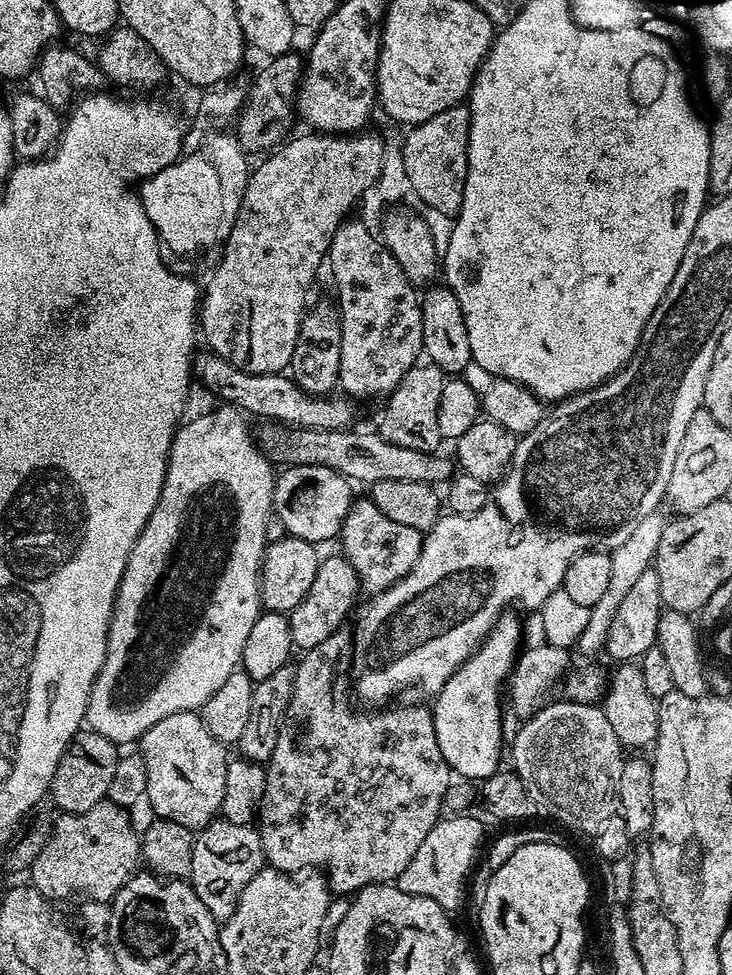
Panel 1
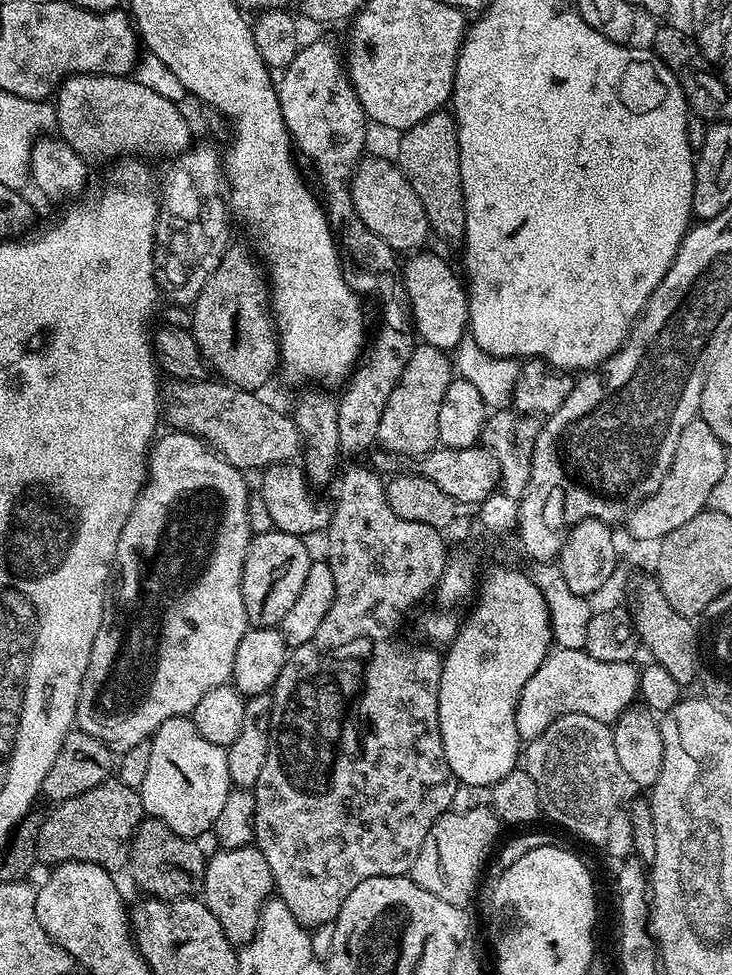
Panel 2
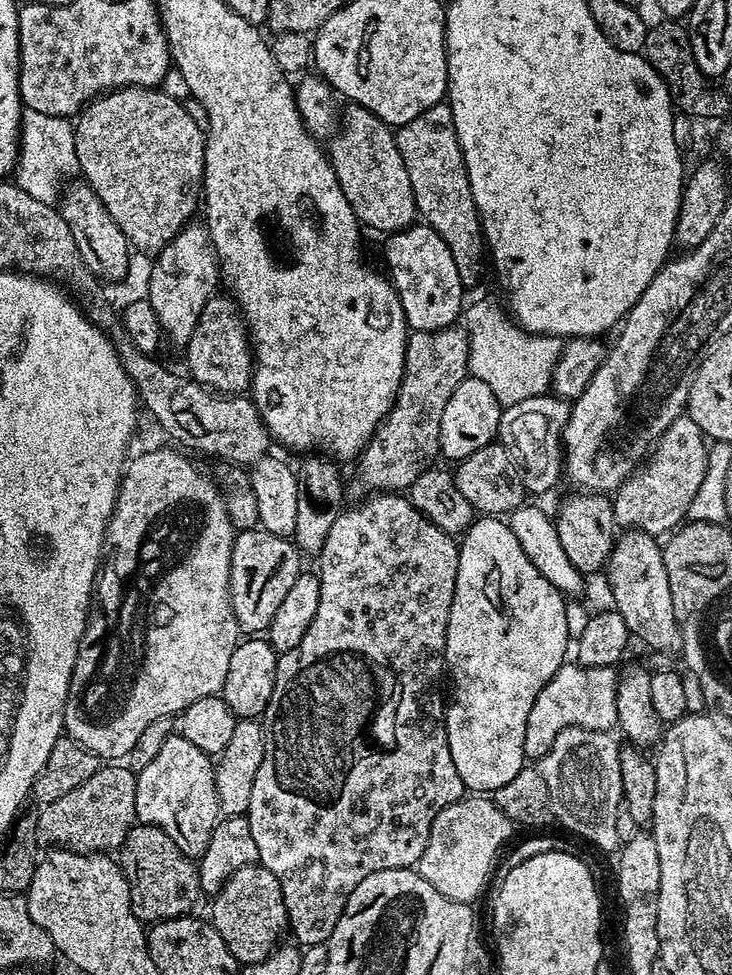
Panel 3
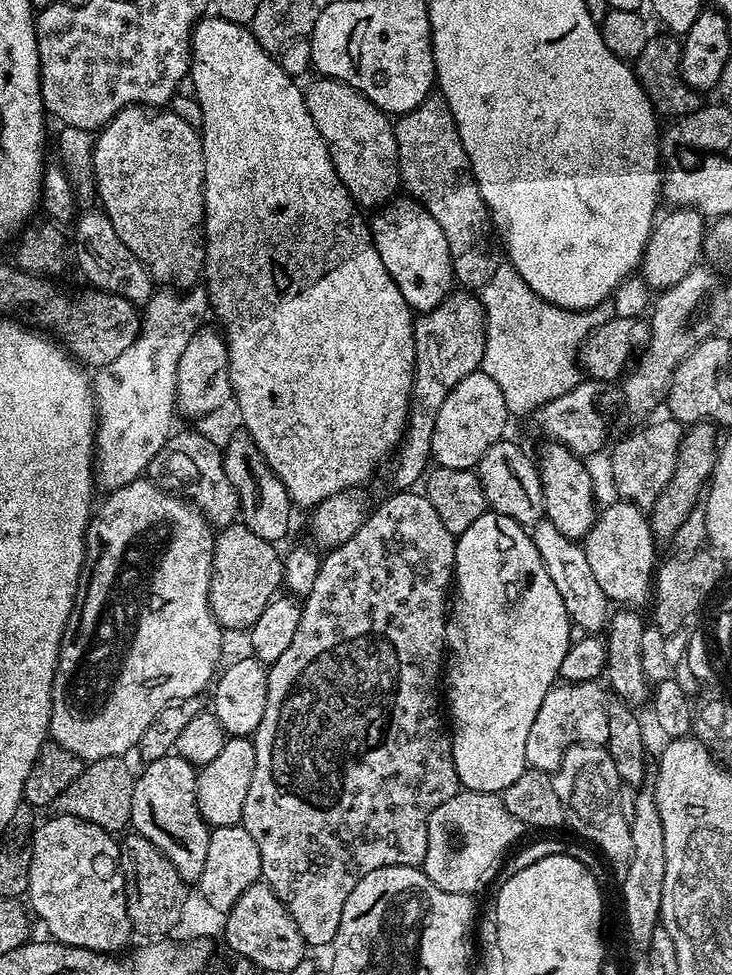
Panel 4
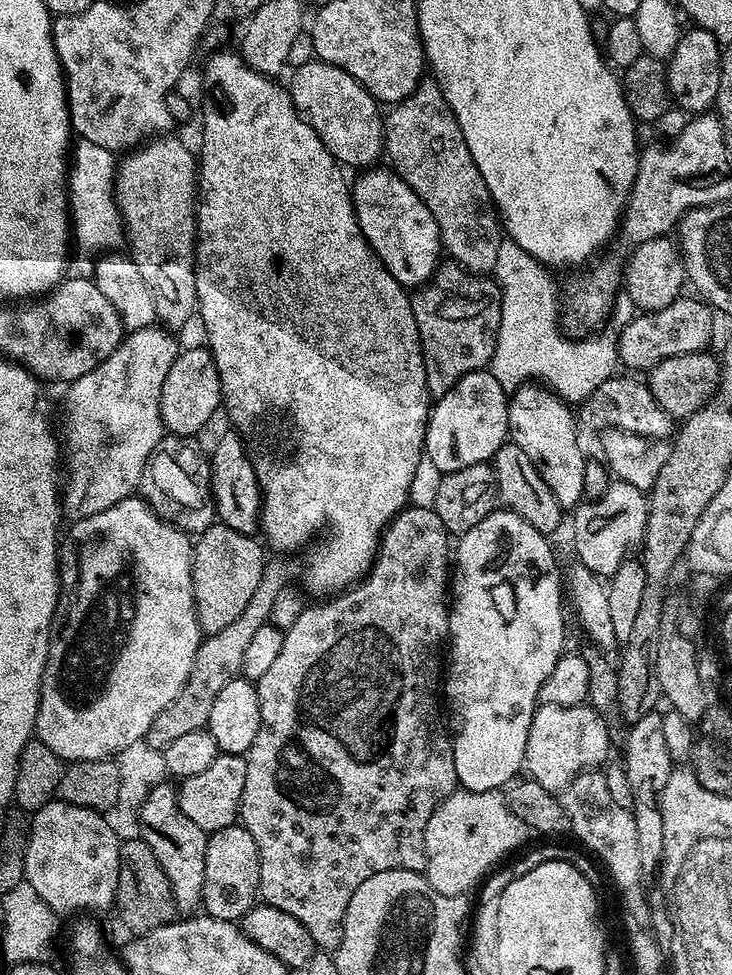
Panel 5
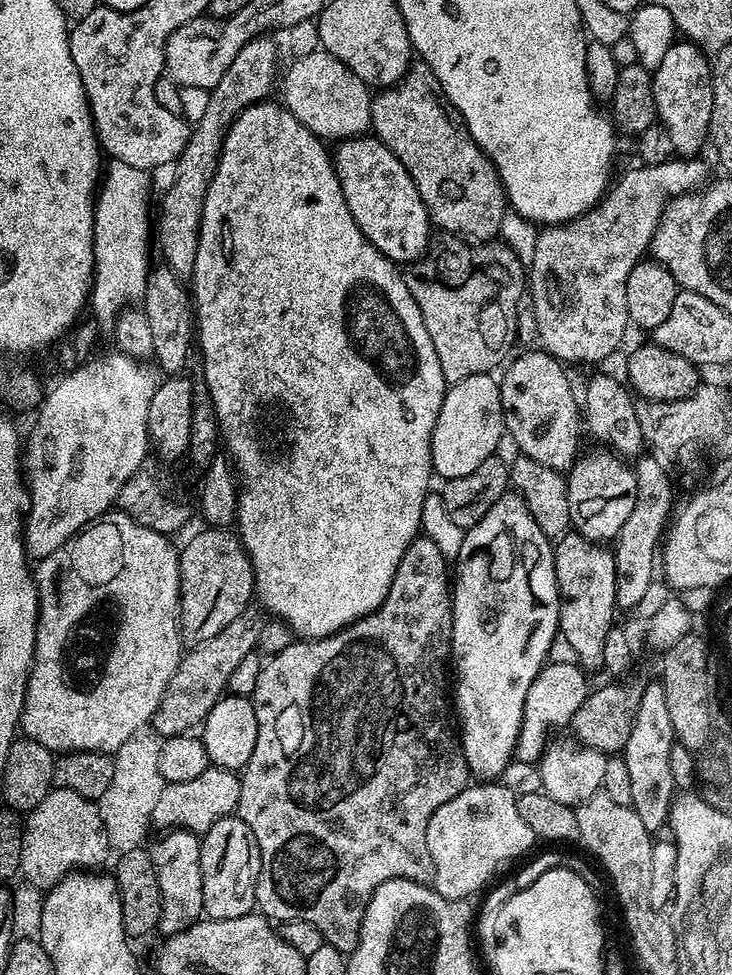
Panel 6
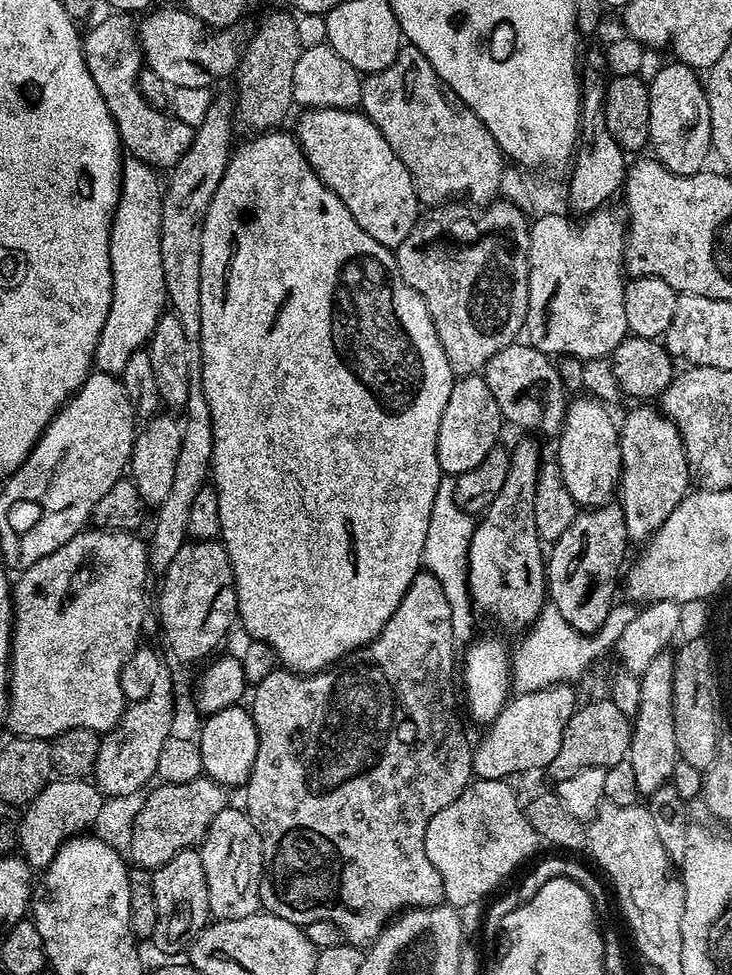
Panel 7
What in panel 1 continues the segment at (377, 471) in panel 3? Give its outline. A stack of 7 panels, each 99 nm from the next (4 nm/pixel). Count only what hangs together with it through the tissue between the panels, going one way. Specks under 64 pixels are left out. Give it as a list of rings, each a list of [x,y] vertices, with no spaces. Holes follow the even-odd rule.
[[[431,362],[417,363],[398,382],[398,386],[386,398],[388,404],[380,416],[378,431],[384,440],[394,442],[394,446],[404,446],[410,450],[436,452],[442,441],[438,430],[438,402],[442,399],[442,386],[446,373]]]

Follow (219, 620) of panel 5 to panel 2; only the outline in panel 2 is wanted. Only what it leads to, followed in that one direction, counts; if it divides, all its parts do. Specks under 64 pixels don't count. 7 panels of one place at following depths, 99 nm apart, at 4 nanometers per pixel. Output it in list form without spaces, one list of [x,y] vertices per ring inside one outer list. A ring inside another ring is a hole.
[[[276,529],[253,535],[248,544],[242,574],[243,605],[246,606],[251,627],[279,627],[282,618],[294,606],[313,562],[312,554],[305,544],[303,537]]]

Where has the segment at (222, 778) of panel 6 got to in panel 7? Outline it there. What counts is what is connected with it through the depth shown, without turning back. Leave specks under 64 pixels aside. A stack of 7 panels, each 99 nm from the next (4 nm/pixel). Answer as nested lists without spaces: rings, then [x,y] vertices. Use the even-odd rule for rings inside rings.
[[[203,774],[194,782],[157,783],[147,795],[143,797],[141,809],[134,818],[133,833],[126,856],[135,867],[149,870],[162,867],[166,862],[170,862],[170,858],[174,858],[174,854],[182,850],[196,848],[208,833],[214,814],[218,814],[230,804],[229,793],[224,785],[209,780]]]

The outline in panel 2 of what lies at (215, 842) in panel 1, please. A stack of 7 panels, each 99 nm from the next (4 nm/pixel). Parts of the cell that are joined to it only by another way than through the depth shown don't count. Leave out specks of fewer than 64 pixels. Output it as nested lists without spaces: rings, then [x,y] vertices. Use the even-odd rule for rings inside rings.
[[[255,846],[216,852],[205,861],[200,894],[214,918],[218,919],[218,926],[222,926],[228,941],[234,946],[243,946],[252,941],[256,924],[260,921],[260,909],[264,907],[265,900],[273,895],[270,866],[266,866],[263,851]]]

